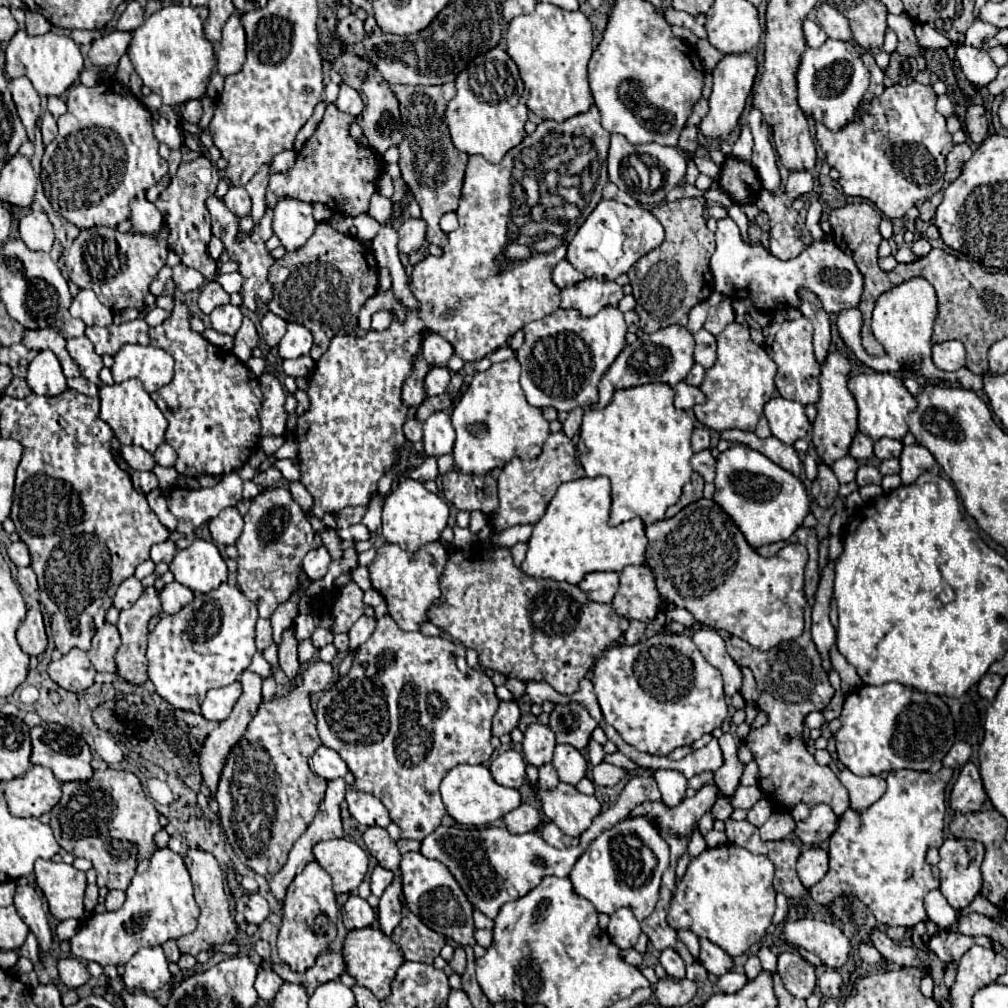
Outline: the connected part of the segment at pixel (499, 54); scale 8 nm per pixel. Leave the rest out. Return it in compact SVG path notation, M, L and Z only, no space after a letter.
M494 46L486 54L474 58L456 78L456 96L448 102L446 124L456 150L466 154L482 154L490 162L500 162L502 156L522 142L526 112L520 104L524 84L514 60Z

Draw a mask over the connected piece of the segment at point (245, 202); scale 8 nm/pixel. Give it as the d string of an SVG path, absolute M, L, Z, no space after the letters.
M230 186L228 194L224 196L224 204L226 204L226 208L232 214L236 214L240 218L242 216L248 216L250 214L250 208L252 208L250 196L248 196L248 192L242 186Z

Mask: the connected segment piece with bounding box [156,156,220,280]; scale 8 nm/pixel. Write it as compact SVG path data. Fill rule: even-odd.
M200 156L188 164L180 164L170 186L156 200L156 206L166 216L166 224L170 228L170 236L168 236L170 250L174 250L180 256L182 264L188 264L196 268L198 272L202 272L206 280L216 276L216 260L210 258L210 254L206 254L206 248L212 236L210 214L206 210L206 198L216 192L218 180L220 180L218 170L214 170L212 162L206 156Z

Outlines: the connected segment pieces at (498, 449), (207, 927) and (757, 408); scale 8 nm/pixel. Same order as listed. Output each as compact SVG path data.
M516 358L492 364L488 370L474 374L466 394L452 412L452 426L456 430L452 456L458 472L488 474L492 470L502 470L512 458L532 460L542 452L550 426L540 408L532 408L526 402L518 378L520 366Z
M170 840L170 848L182 848L184 858L186 858L186 866L188 866L188 872L190 872L192 884L194 884L194 900L200 906L198 928L188 936L178 938L180 952L190 954L190 956L198 956L198 952L210 950L210 946L214 946L214 944L232 942L236 936L236 924L230 918L230 900L224 892L224 870L218 866L216 858L204 850L186 848L176 840Z
M732 322L724 328L722 334L716 336L718 342L718 358L712 368L706 370L704 384L700 390L706 396L702 406L694 406L694 414L698 422L712 430L748 430L754 432L758 418L762 416L764 404L774 396L774 374L776 362L766 354L764 348L756 346L750 338L750 328L740 322Z

